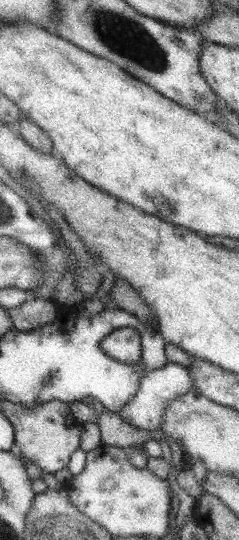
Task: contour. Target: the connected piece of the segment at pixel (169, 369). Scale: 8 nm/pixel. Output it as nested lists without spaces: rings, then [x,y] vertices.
[[[167,362],[162,368],[144,371],[140,375],[140,385],[136,389],[136,394],[132,395],[126,401],[126,405],[116,414],[132,427],[156,431],[159,429],[166,403],[188,393],[192,390],[193,384],[186,367],[178,363]]]

